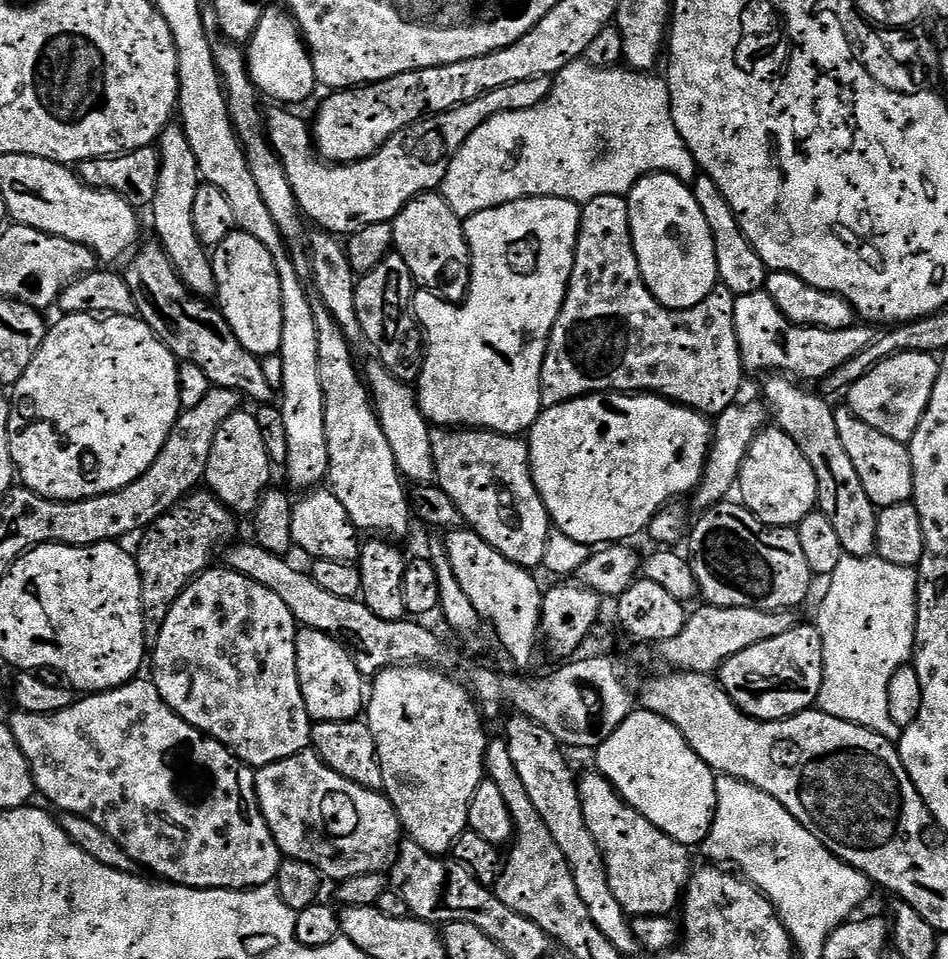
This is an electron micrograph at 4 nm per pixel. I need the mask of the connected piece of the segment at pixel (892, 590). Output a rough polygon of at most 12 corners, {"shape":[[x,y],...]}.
{"shape":[[844,555],[816,628],[817,707],[891,740],[919,573]]}

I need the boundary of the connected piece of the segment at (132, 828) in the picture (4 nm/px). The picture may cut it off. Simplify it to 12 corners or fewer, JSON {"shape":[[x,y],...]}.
{"shape":[[151,679],[13,711],[35,791],[183,888],[261,888],[256,772]]}

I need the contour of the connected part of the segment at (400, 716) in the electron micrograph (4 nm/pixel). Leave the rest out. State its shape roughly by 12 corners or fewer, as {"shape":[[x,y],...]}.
{"shape":[[432,666],[376,673],[382,791],[431,856],[469,831],[490,736]]}

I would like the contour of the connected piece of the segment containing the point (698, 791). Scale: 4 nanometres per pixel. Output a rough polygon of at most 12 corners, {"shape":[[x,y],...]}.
{"shape":[[632,711],[595,771],[658,830],[708,839],[717,773],[666,718]]}

